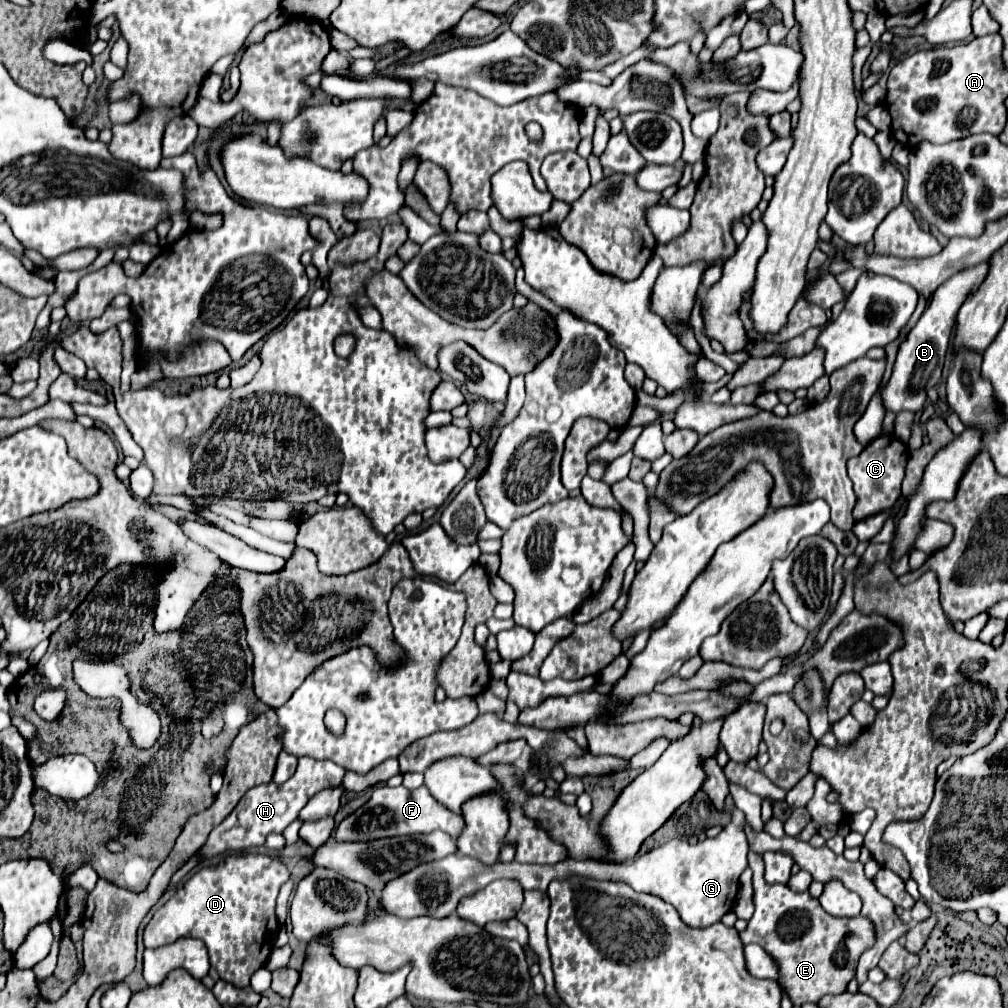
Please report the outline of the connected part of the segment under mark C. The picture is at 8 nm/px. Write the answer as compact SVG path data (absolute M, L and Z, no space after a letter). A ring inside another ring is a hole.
M878 436L858 456L848 460L848 476L854 484L854 494L856 494L856 506L854 506L856 522L894 506L896 498L900 496L900 484L904 480L906 460L908 460L908 448L894 436Z

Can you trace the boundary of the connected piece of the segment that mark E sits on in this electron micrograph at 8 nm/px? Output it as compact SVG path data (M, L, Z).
M756 852L748 854L748 864L754 872L754 916L748 922L748 928L744 932L740 932L740 938L744 944L760 944L778 964L778 984L780 988L788 994L788 998L792 1000L794 1006L800 1006L804 1002L818 1002L822 996L826 994L840 994L846 990L848 982L854 978L856 974L856 966L858 966L858 958L864 950L868 950L868 946L872 946L872 942L876 942L876 930L872 926L872 922L868 922L868 918L864 916L856 916L856 918L832 918L832 914L828 914L818 898L812 898L810 892L792 892L786 884L780 886L768 886L768 882L764 882L764 862L762 856Z

